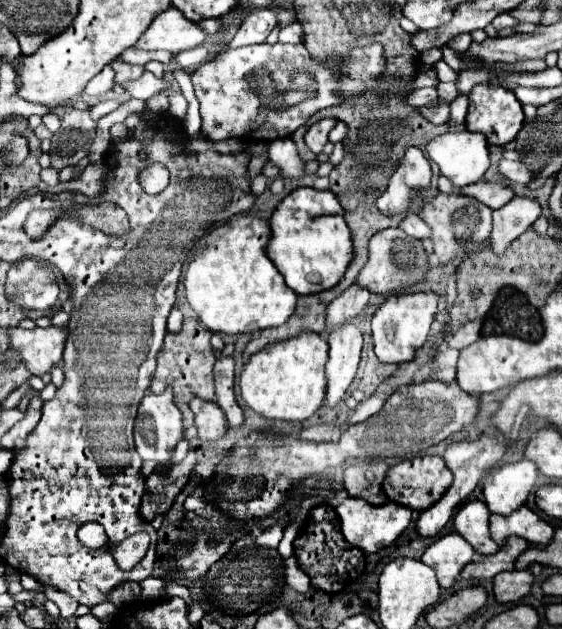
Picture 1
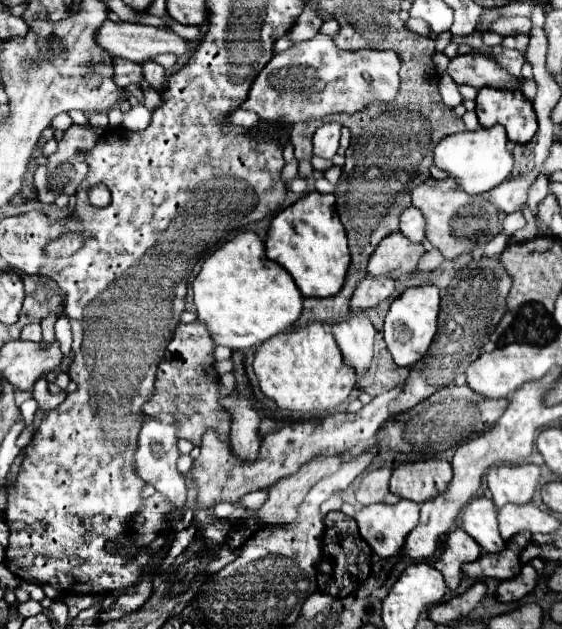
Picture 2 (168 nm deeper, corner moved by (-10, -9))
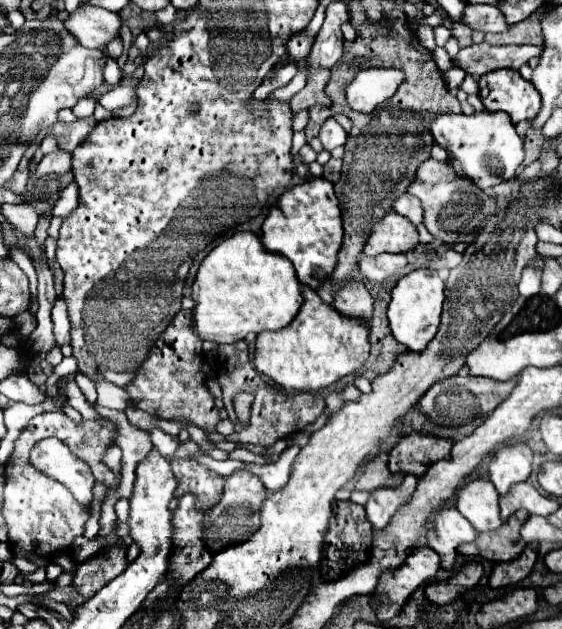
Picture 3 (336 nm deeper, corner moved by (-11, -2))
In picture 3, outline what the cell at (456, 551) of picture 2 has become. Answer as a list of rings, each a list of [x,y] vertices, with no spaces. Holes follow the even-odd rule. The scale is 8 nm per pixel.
[[[444,508],[436,514],[434,528],[428,532],[428,546],[442,558],[442,568],[452,570],[456,562],[456,548],[476,540],[476,534],[478,532],[472,524],[456,508]]]

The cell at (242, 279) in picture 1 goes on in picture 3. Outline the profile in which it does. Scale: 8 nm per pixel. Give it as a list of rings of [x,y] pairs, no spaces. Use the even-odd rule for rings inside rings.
[[[236,232],[234,236],[220,242],[200,264],[196,280],[192,284],[194,308],[194,330],[202,340],[216,344],[230,344],[244,340],[248,334],[260,334],[264,330],[280,330],[288,326],[302,306],[302,290],[296,278],[292,262],[280,254],[268,252],[262,240],[254,232]]]

